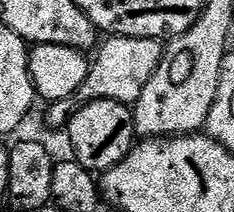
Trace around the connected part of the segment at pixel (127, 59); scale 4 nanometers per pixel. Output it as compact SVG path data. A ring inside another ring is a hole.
M110 36L102 39L95 52L97 57L95 55L92 57L87 78L83 82L83 86L79 86L75 99L52 101L46 107L49 108L45 112L46 122L53 128L64 129L79 105L92 100L110 100L130 106L136 105L144 88L147 87L147 82L151 82L151 78L159 66L162 51L162 41L151 38Z

